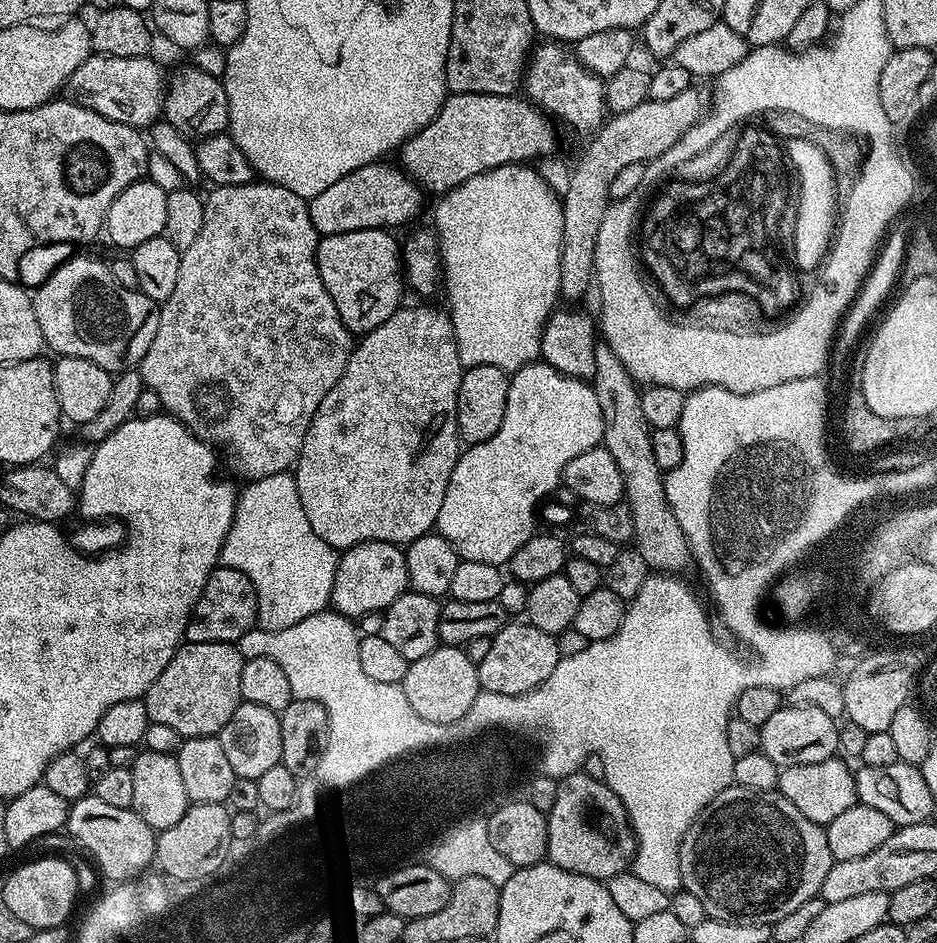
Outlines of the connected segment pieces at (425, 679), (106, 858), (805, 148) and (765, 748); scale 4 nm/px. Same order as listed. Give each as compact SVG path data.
M437 646L426 658L411 661L403 682L406 702L414 706L414 714L426 718L426 722L456 724L474 706L474 698L482 691L476 673L476 664L460 646Z
M94 794L83 796L69 807L66 832L84 844L85 850L96 859L97 866L113 883L141 875L155 859L155 829L143 822L131 808L109 806Z
M807 140L785 141L784 152L789 165L796 168L800 184L800 198L794 222L794 258L792 257L792 260L799 271L819 269L834 238L838 214L835 172L825 152Z
M782 706L760 727L760 751L774 762L777 768L806 766L810 762L826 762L841 751L837 721L814 706Z

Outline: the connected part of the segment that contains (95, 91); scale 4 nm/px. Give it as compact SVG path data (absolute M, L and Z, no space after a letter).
M93 54L70 74L66 85L67 95L75 104L102 114L114 122L122 122L131 128L151 129L161 119L164 110L166 72L152 61L151 55L138 58L114 58Z

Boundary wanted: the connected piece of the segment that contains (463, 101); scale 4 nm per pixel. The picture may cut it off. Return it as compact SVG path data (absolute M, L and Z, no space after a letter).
M457 92L449 95L445 99L444 105L436 112L436 117L431 120L426 127L422 130L418 130L406 143L400 145L398 149L398 161L399 167L403 169L405 173L411 179L415 180L420 185L421 189L425 193L436 192L435 194L443 194L448 192L452 188L456 188L462 182L466 182L470 178L474 178L474 174L482 174L486 170L491 168L497 168L503 164L518 164L521 162L532 162L535 156L548 156L556 148L556 128L557 125L553 123L551 119L545 113L541 112L535 104L529 102L527 99L521 98L519 95L513 94L510 96L491 96L490 94L462 94Z

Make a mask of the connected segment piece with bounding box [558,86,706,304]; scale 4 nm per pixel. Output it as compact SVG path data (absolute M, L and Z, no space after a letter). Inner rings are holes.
M693 86L682 90L674 98L665 98L663 102L647 100L626 114L612 114L596 129L592 140L584 148L568 185L562 192L562 238L560 239L560 278L559 297L565 303L574 304L594 282L594 246L598 242L598 226L610 203L610 182L614 174L619 174L625 166L644 164L666 154L690 126L694 126L705 115L704 96Z

